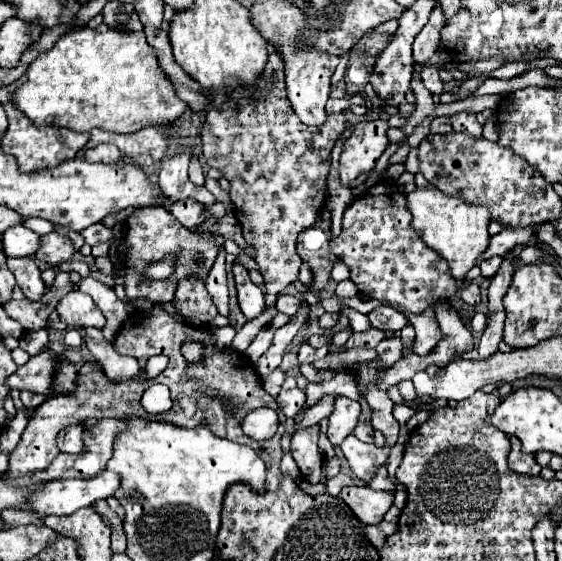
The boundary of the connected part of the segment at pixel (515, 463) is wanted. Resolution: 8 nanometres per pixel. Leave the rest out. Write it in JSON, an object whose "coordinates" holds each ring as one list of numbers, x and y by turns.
{"coordinates":[[512,438,510,442,512,442,512,450,510,450,510,454,508,454,508,466,510,466,510,470,516,472,516,474,538,476,542,468,540,468,538,462,534,460,534,456,532,456,532,454,524,454,524,452,520,450,518,440]]}

